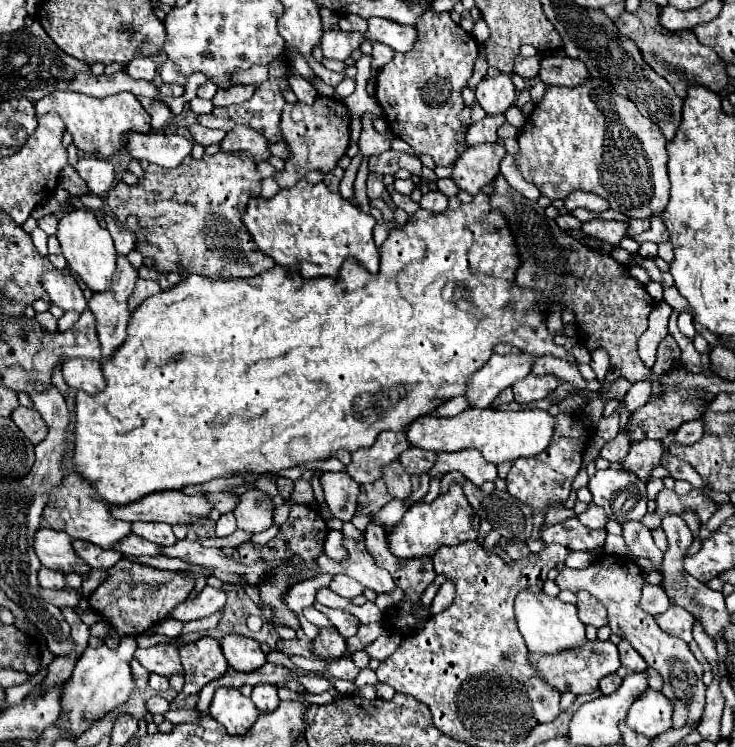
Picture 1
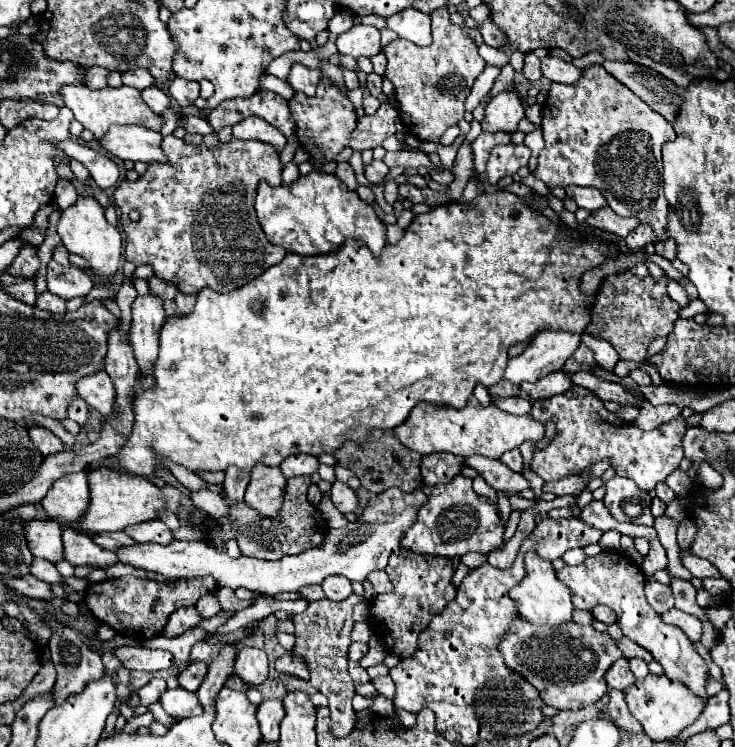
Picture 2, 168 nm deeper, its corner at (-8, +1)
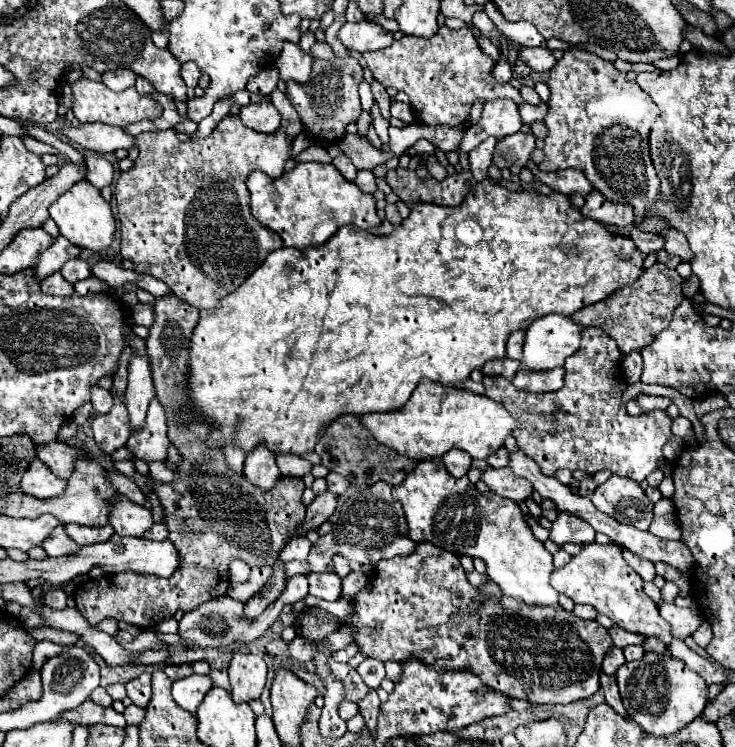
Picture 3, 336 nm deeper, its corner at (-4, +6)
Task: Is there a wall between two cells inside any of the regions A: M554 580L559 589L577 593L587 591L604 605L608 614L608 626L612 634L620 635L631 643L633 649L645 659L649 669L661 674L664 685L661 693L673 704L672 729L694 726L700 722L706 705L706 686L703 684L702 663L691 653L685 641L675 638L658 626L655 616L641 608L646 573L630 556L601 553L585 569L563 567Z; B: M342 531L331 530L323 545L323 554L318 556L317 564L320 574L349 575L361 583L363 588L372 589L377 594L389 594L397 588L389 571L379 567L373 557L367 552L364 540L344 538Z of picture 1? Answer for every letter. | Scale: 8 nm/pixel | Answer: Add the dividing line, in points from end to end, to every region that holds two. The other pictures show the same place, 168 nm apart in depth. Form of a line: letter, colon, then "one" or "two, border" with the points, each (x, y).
A: one
B: two, border (344, 538), (342, 544), (347, 552), (347, 556), (344, 559), (333, 560), (323, 554)

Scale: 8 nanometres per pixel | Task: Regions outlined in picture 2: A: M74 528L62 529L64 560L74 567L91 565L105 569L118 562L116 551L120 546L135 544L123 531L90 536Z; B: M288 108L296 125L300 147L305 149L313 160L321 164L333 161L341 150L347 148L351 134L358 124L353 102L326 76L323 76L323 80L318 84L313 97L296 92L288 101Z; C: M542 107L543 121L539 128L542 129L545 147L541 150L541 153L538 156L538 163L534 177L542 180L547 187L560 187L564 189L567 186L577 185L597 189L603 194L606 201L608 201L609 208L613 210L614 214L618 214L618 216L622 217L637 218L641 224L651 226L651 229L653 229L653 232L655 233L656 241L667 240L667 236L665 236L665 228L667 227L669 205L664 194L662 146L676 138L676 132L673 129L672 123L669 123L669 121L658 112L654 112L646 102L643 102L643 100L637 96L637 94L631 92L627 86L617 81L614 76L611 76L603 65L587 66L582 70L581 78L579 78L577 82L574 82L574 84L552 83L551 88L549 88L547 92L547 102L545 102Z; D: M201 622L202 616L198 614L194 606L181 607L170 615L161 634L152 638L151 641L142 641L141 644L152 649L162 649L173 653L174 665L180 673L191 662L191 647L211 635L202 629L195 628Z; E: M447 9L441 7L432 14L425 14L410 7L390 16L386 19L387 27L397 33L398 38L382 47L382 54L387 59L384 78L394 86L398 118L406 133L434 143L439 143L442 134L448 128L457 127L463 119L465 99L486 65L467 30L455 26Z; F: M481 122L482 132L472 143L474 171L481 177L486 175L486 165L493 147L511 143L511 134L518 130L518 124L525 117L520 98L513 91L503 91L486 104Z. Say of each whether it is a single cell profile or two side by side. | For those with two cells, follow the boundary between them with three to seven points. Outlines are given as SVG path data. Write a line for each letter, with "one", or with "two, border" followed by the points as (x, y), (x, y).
A: two, border (91, 536), (92, 540), (98, 545), (115, 551)
B: one
C: one
D: two, border (194, 628), (188, 628), (183, 633), (174, 637), (166, 637), (160, 634)
E: two, border (430, 14), (431, 40), (428, 45), (417, 45), (408, 39), (398, 37)
F: two, border (483, 133), (504, 131), (510, 134)

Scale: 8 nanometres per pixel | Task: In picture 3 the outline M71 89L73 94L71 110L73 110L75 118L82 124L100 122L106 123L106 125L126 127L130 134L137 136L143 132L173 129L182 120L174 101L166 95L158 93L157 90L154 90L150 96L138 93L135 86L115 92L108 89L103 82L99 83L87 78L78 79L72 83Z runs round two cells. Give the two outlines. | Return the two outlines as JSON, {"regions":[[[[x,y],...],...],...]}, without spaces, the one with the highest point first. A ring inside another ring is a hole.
{"regions":[[[[81,78],[72,83],[71,89],[73,94],[71,110],[73,110],[75,118],[82,124],[100,122],[127,128],[132,123],[157,119],[163,112],[163,108],[153,97],[138,93],[135,86],[115,92],[108,89],[103,82]]],[[[154,90],[154,93],[152,93],[150,97],[153,97],[157,103],[161,105],[163,112],[160,117],[157,117],[157,119],[143,120],[127,126],[126,130],[134,136],[137,136],[143,132],[173,129],[182,120],[181,114],[178,113],[176,105],[174,105],[174,101],[172,101],[169,97],[166,97],[166,95],[163,95],[162,93],[158,93],[157,90]]]]}

